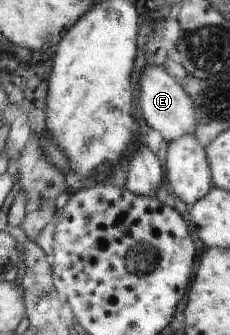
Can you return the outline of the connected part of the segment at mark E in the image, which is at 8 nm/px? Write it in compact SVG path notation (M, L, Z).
M163 64L160 66L148 66L142 72L139 103L142 106L140 108L142 110L142 116L148 122L148 126L154 130L158 130L163 138L171 143L179 138L194 134L197 114L194 110L193 100L188 94L184 98L184 90L182 90L181 84L178 84L174 80L174 76L170 78L164 72L165 68Z

